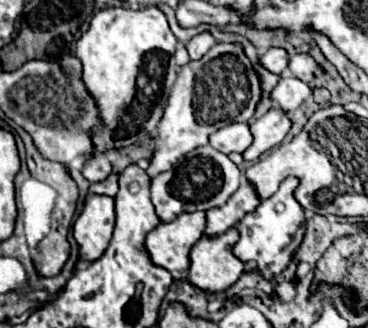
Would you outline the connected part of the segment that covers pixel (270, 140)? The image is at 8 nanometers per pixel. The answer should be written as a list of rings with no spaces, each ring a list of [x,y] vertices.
[[[270,108],[262,118],[250,124],[250,132],[254,136],[252,146],[242,154],[244,160],[258,160],[266,150],[278,146],[288,130],[292,128],[292,120],[280,108]]]

